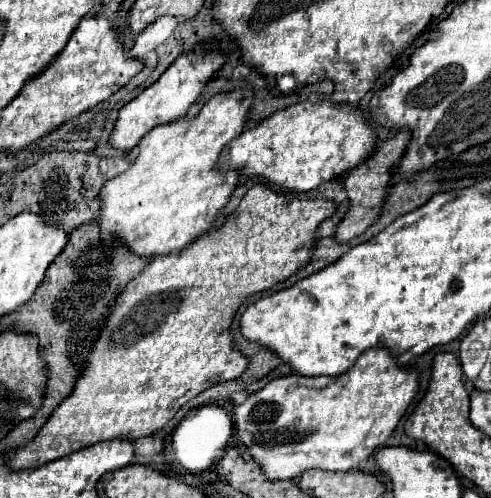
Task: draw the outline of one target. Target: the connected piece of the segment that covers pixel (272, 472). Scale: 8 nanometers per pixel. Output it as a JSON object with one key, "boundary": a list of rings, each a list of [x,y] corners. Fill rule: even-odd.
{"boundary":[[[370,347],[360,359],[336,379],[304,379],[304,375],[284,375],[272,379],[260,391],[234,409],[238,421],[238,437],[250,449],[252,457],[262,465],[270,481],[298,479],[308,469],[350,471],[360,469],[364,461],[386,443],[398,421],[410,407],[420,389],[420,377],[414,369],[400,367],[388,347]]]}

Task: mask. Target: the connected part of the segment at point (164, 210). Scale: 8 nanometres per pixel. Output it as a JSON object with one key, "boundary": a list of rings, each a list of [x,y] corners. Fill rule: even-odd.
{"boundary":[[[240,87],[230,93],[214,95],[196,117],[182,117],[172,123],[154,127],[138,145],[138,157],[128,171],[110,179],[102,189],[102,209],[100,227],[102,237],[116,237],[128,249],[138,255],[162,257],[184,249],[190,241],[214,227],[218,213],[228,205],[234,189],[240,183],[238,171],[220,171],[218,159],[222,149],[242,133],[248,119],[248,111],[254,101],[252,87]]]}

